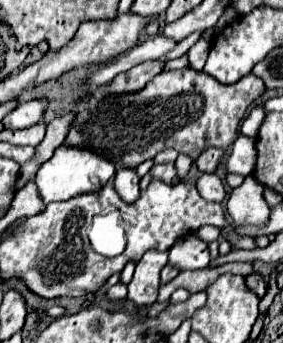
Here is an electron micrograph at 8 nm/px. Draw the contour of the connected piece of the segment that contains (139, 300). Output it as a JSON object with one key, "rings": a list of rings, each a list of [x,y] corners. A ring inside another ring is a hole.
{"rings":[[[146,251],[142,259],[136,265],[134,277],[128,283],[128,299],[142,307],[142,305],[152,305],[158,297],[158,287],[160,287],[160,271],[168,263],[168,253],[166,251]]]}

